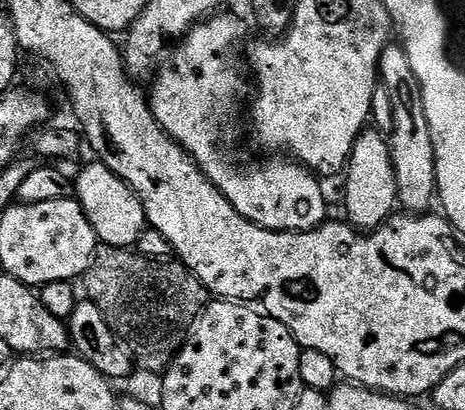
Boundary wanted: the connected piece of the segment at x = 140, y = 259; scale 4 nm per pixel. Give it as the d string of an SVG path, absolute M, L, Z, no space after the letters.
M99 243L92 262L84 277L86 283L85 299L91 300L100 310L104 322L120 337L126 345L134 363L146 372L165 373L174 355L182 346L182 341L190 331L190 323L200 315L208 303L208 293L193 272L181 262L168 260L149 260L138 251L128 248L114 248L111 244Z

